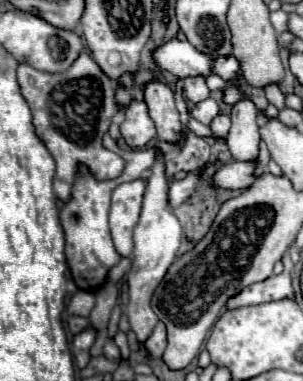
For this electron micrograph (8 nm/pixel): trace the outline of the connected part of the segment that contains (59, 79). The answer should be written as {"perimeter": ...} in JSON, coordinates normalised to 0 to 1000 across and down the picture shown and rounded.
{"perimeter":[[[274,136],[241,163],[241,173],[201,194],[155,194],[116,184],[96,168],[63,168],[56,215],[83,268],[102,283],[116,346],[162,394],[175,425],[188,430],[168,488],[195,556],[234,520],[234,493],[267,430],[287,436],[320,472],[373,472],[406,451],[406,415],[340,388],[333,378],[340,352],[360,341],[366,310],[393,294],[393,278],[380,268],[386,215],[353,205],[294,142]]]}

